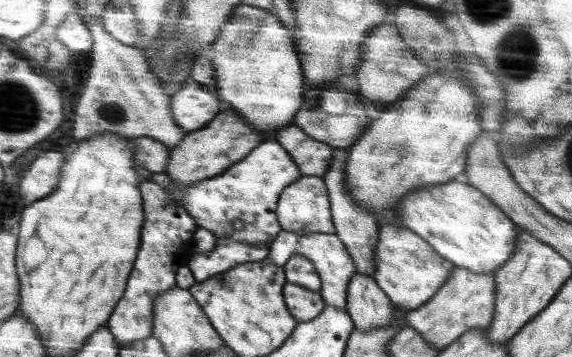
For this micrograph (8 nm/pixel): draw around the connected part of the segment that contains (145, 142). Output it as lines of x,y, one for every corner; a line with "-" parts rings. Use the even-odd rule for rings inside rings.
152,137
132,138
136,146
137,164
152,173
164,173
168,169
168,161
172,155
171,148

